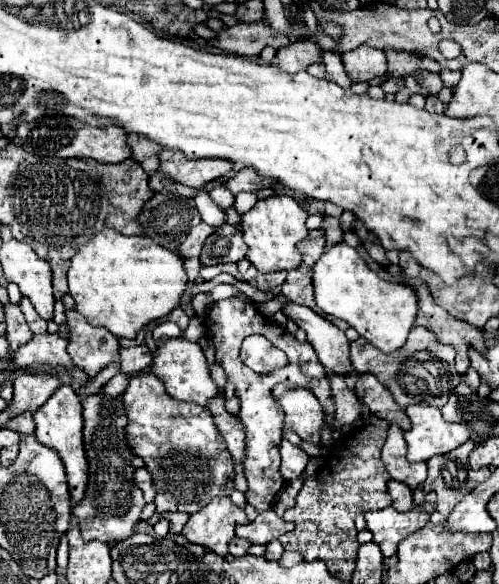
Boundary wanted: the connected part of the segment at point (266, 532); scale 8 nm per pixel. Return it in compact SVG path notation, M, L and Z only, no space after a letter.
M267 509L263 513L259 513L255 521L251 521L247 525L239 525L237 537L249 539L251 543L269 543L291 529L293 529L291 523L283 521L273 509Z

